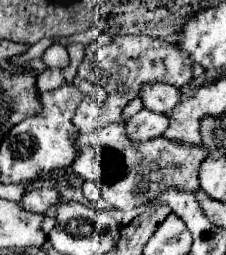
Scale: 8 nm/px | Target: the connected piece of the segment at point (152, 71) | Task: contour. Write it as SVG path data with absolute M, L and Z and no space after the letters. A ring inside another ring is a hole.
M116 36L112 44L86 46L86 56L78 68L78 78L86 78L94 84L100 84L108 94L108 102L104 108L98 110L94 100L90 96L84 96L84 102L76 110L74 124L78 126L78 130L90 132L110 122L122 120L124 106L138 96L138 90L144 82L164 82L174 84L178 88L186 86L192 78L192 62L188 60L188 54L172 42L160 42L148 36Z

